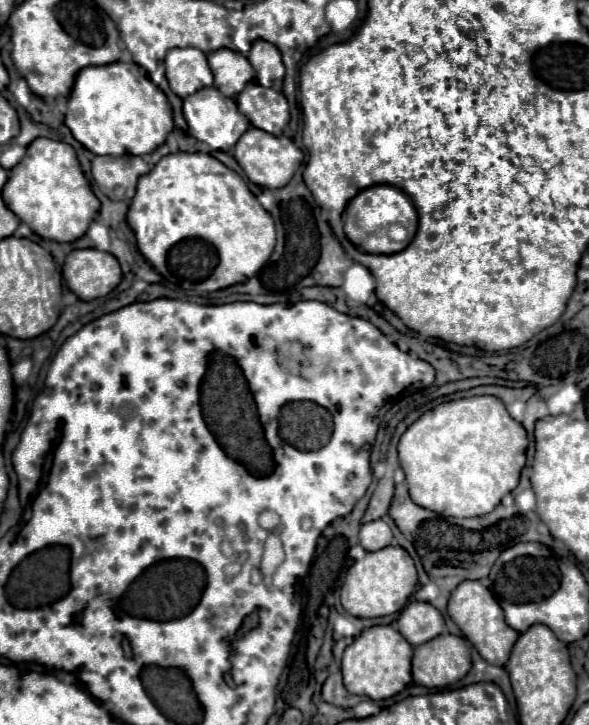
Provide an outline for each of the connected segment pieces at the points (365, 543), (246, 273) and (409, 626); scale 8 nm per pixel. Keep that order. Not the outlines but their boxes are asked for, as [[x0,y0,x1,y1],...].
[[358,519,392,551],[128,153,276,291],[396,601,444,647]]

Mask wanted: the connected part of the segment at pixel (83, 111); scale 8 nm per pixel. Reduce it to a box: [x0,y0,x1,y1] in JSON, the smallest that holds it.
[66,63,174,155]

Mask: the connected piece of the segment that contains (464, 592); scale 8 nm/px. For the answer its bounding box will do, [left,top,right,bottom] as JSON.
[448,581,518,665]

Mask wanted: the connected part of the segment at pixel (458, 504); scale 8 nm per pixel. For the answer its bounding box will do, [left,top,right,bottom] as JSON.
[398,395,526,517]

